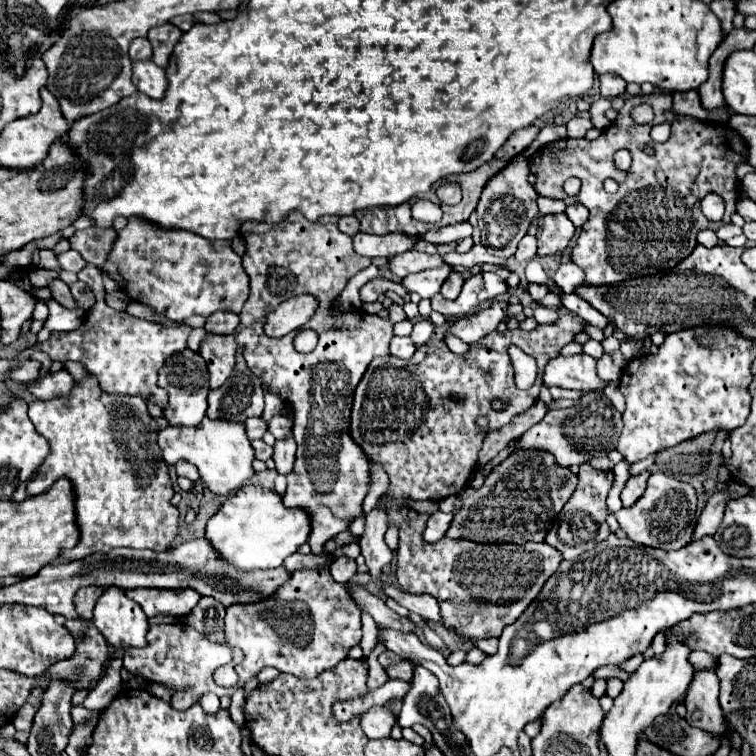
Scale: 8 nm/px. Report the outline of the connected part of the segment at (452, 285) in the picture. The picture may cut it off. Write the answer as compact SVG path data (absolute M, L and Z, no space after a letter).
M455 271L455 273L453 273L453 275L443 283L440 293L443 293L445 299L453 300L458 297L461 291L461 285L463 285L463 281L461 281L459 273Z

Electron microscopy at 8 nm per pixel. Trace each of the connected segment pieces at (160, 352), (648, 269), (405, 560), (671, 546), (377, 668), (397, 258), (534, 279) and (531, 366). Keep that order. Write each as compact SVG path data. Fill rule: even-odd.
M101 279L91 283L97 303L87 313L85 323L69 333L53 333L49 341L39 343L37 347L53 361L79 361L83 367L95 375L101 383L101 389L105 391L119 391L125 395L151 395L153 401L163 409L165 407L165 393L157 387L157 369L161 369L165 357L169 353L175 353L177 349L187 347L187 337L191 333L191 327L179 325L179 327L165 327L151 321L143 321L137 317L131 317L127 311L115 311L103 301L103 283Z
M651 93L651 95L637 95L629 97L619 111L617 119L601 133L599 139L589 141L589 139L559 139L553 143L547 143L541 147L535 155L531 155L529 169L537 177L535 181L535 191L541 197L549 199L561 199L565 205L571 203L581 203L589 209L589 221L581 227L581 233L577 237L577 245L571 253L573 263L577 263L585 271L585 283L593 285L605 285L605 283L617 283L625 281L629 277L643 277L643 275L655 275L667 269L673 269L677 263L681 263L685 257L693 253L697 247L697 233L703 229L713 229L717 231L721 225L731 223L731 215L735 213L735 205L739 201L739 177L737 177L737 165L747 163L749 159L749 147L745 139L731 129L729 125L711 125L705 121L699 121L695 117L677 117L671 121L671 137L665 143L655 143L649 135L651 123L649 125L637 125L629 111L635 105L647 103L655 111L655 121L663 123L665 113L671 111L671 95L669 93ZM643 145L651 145L655 149L655 155L643 153ZM619 149L627 149L631 153L631 167L627 171L617 169L613 155ZM577 177L581 179L581 193L577 197L567 197L563 193L561 179ZM605 179L615 179L619 183L619 191L615 195L609 195L603 189ZM707 193L715 193L723 199L725 203L725 217L721 223L711 223L703 213L701 213L701 199Z
M421 513L419 521L405 521L399 527L397 581L407 593L433 595L441 607L443 625L473 641L501 637L503 627L519 619L563 559L547 543L495 545L449 537L427 543L423 539L427 519L429 513Z
M657 471L657 473L651 473L647 481L647 491L643 493L643 497L629 509L623 507L621 511L617 511L615 517L631 541L637 541L639 545L645 545L645 547L677 551L689 545L693 537L695 525L697 525L695 511L697 511L697 491L689 483L679 481L671 475L665 475L663 471Z
M378 643L369 655L367 662L369 665L369 679L367 679L367 685L369 689L377 689L381 687L385 681L387 681L387 675L385 675L385 669L379 665L378 657L386 651L385 646Z
M409 251L409 253L399 253L389 257L389 269L395 277L395 281L401 281L405 275L409 273L419 273L431 267L443 265L443 259L439 255L427 255L427 253L419 253L419 251Z
M531 260L525 269L526 278L530 283L542 283L549 286L550 291L561 298L562 293L560 289L554 284L554 281L549 278L542 265L537 260Z
M512 345L508 349L514 368L514 379L519 389L529 389L537 378L537 363L533 357L525 354L517 346Z

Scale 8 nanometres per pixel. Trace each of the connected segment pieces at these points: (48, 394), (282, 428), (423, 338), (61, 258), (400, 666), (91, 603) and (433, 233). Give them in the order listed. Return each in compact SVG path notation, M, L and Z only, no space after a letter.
M61 369L57 373L49 373L41 379L31 381L27 385L27 389L35 399L47 401L47 399L55 399L55 397L67 397L69 391L73 389L73 385L75 385L73 377L65 369Z
M275 413L269 421L269 431L275 435L275 439L281 439L281 437L289 435L291 425L289 425L289 421L285 421L285 417L281 413Z
M420 320L413 325L410 337L415 343L416 348L420 348L429 341L434 328L435 326L429 320Z
M69 249L69 251L61 253L61 255L57 255L57 261L59 261L61 269L73 271L73 273L79 273L79 271L87 265L87 261L85 261L77 251L73 251L73 249Z
M401 661L401 663L397 663L397 665L391 665L391 667L387 669L387 675L389 675L389 679L409 681L409 679L413 677L413 673L411 673L411 663Z
M83 587L77 591L73 603L75 603L75 609L77 613L83 617L83 619L91 619L93 617L93 607L95 607L95 601L101 597L103 589L97 589L97 587Z
M463 221L463 223L455 223L455 225L431 229L425 235L421 235L421 239L429 241L433 245L449 245L449 243L455 243L455 241L461 241L461 239L469 237L471 231L473 231L471 223L469 221Z

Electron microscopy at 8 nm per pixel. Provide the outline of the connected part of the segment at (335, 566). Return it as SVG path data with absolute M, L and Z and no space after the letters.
M337 557L331 563L331 575L337 583L349 583L351 577L357 573L357 563L355 559L349 557Z

